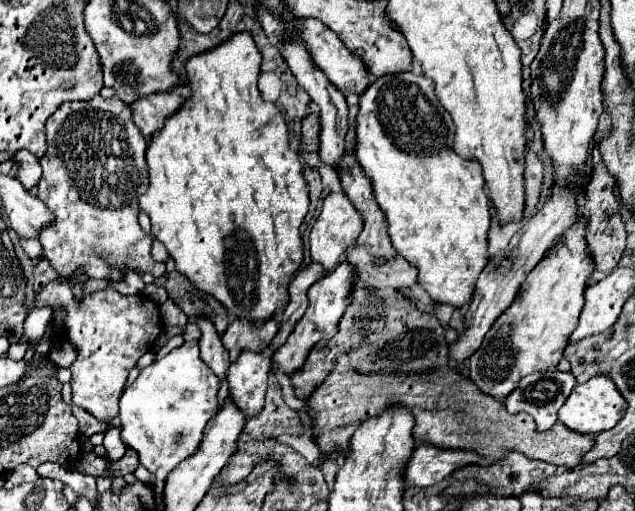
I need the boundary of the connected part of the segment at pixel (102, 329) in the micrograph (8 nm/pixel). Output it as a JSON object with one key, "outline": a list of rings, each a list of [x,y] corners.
{"outline":[[[76,273],[62,281],[48,283],[36,295],[36,305],[50,305],[56,313],[64,315],[66,339],[70,339],[78,349],[78,359],[70,367],[72,401],[112,427],[110,421],[118,417],[118,399],[128,381],[128,373],[160,335],[162,319],[154,301],[144,299],[142,295],[120,295],[112,287],[84,295],[84,299],[76,303],[72,289],[84,287],[86,279],[84,273]]]}

